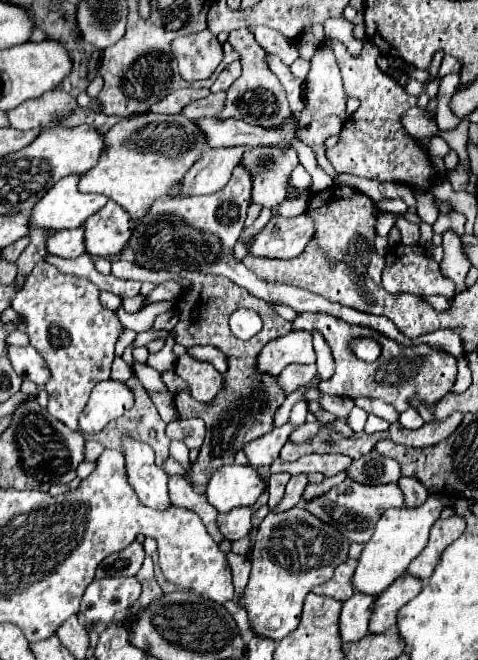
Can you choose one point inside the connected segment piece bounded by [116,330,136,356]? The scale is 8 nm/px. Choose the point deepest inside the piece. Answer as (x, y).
(127, 337)

